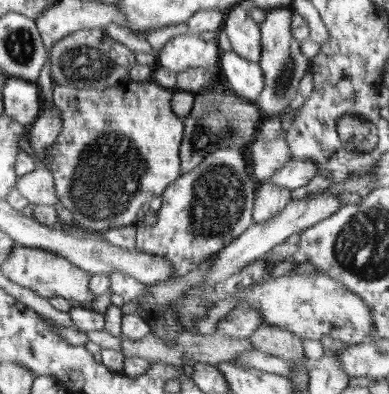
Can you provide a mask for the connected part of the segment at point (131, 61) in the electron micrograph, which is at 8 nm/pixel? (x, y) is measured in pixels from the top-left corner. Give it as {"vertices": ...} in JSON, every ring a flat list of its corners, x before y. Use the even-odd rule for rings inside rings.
{"vertices":[[81,29,55,42,50,49,50,74,59,86,75,89,102,90,128,79,129,71,137,65,135,53,125,44,102,30]]}

